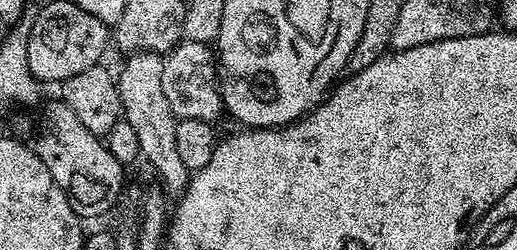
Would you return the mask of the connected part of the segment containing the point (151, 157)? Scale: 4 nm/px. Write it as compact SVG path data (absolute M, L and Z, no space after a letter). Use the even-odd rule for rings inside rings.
M141 51L130 53L124 60L126 61L116 75L122 117L137 131L140 155L157 172L156 177L162 183L166 195L178 197L186 191L191 173L178 157L177 118L172 114L163 88L164 57L157 52Z

